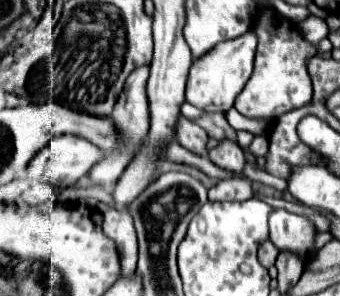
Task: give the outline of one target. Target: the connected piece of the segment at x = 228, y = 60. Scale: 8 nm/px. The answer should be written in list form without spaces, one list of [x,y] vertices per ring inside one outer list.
[[[250,28],[246,34],[242,34],[242,36],[234,38],[234,40],[220,42],[210,52],[196,58],[192,62],[190,74],[188,74],[186,100],[192,106],[198,106],[198,108],[202,108],[206,112],[228,112],[234,106],[236,96],[240,94],[240,90],[244,88],[244,84],[248,82],[248,78],[252,74],[256,44],[258,44],[256,32],[254,32],[254,28]]]

